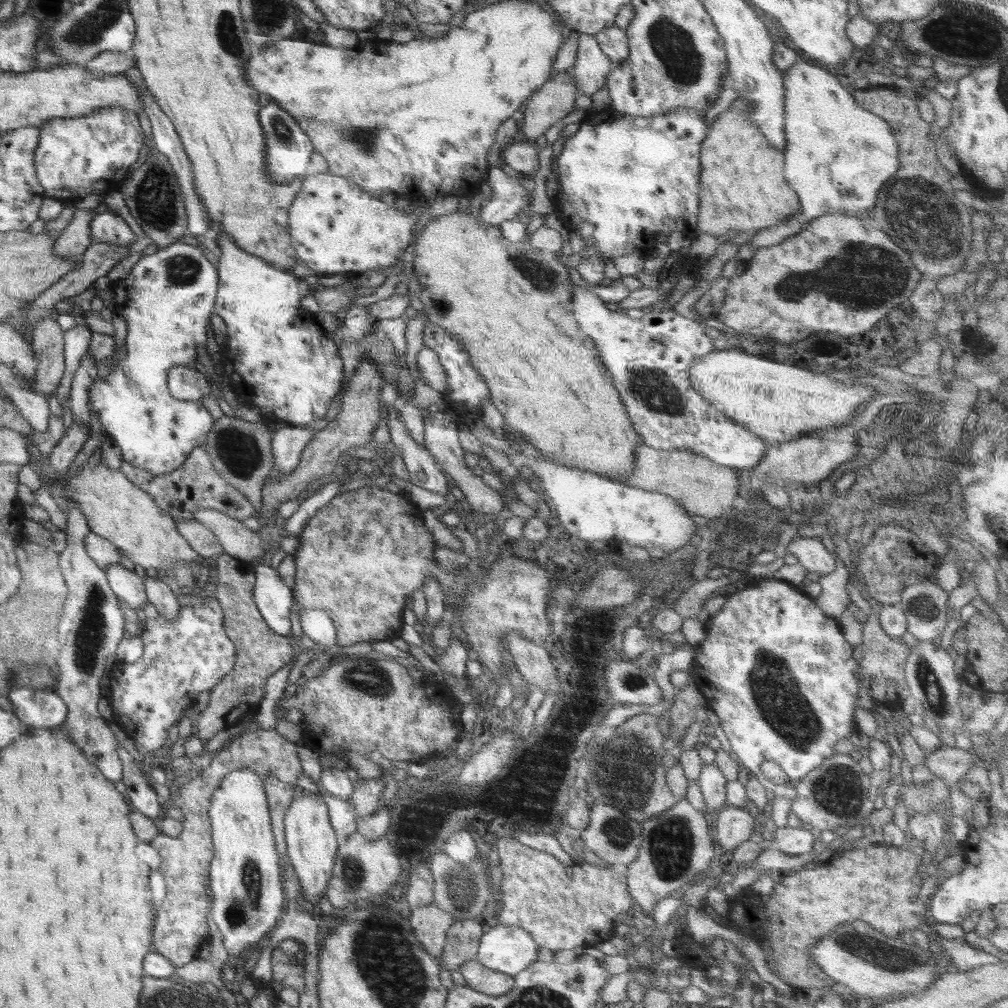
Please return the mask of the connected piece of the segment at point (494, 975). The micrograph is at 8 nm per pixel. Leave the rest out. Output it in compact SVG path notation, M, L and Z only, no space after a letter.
M474 960L465 963L460 969L466 986L490 996L504 996L514 987L512 975L489 970Z

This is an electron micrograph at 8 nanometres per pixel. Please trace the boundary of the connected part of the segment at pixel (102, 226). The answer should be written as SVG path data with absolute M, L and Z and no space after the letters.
M107 210L93 220L92 239L94 244L106 242L126 246L135 242L137 236L120 215Z

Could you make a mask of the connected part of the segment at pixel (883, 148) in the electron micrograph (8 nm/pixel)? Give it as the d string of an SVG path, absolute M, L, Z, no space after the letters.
M807 58L784 71L785 160L784 178L794 188L800 201L800 212L784 222L757 231L751 237L752 250L768 248L784 242L800 232L812 219L828 213L864 217L864 212L878 202L880 188L898 172L899 152L891 126L882 116L860 107L853 95L844 89L836 76Z

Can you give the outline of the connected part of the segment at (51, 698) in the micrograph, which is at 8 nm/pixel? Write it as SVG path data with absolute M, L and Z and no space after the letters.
M24 686L10 690L7 699L13 705L12 713L36 730L61 726L68 716L66 703L54 692Z

